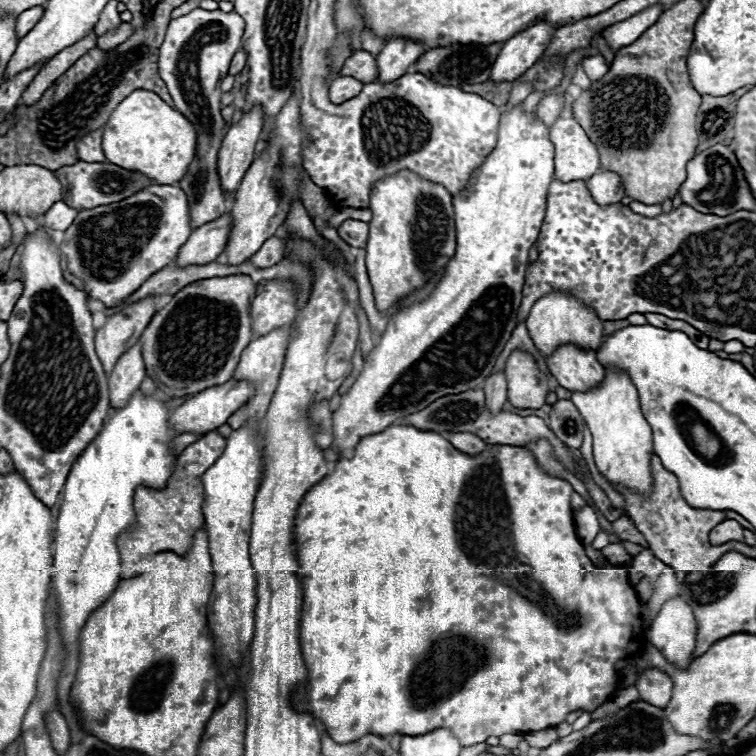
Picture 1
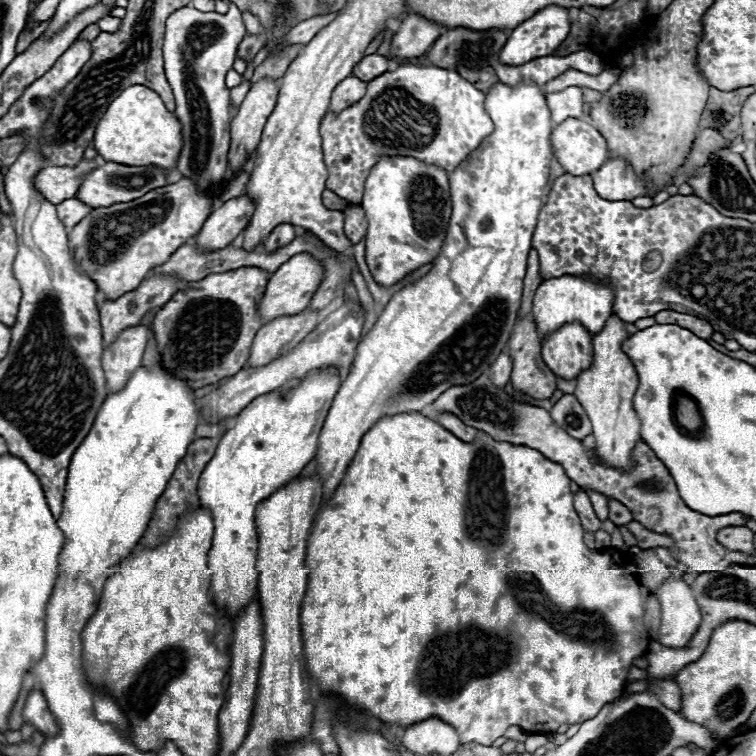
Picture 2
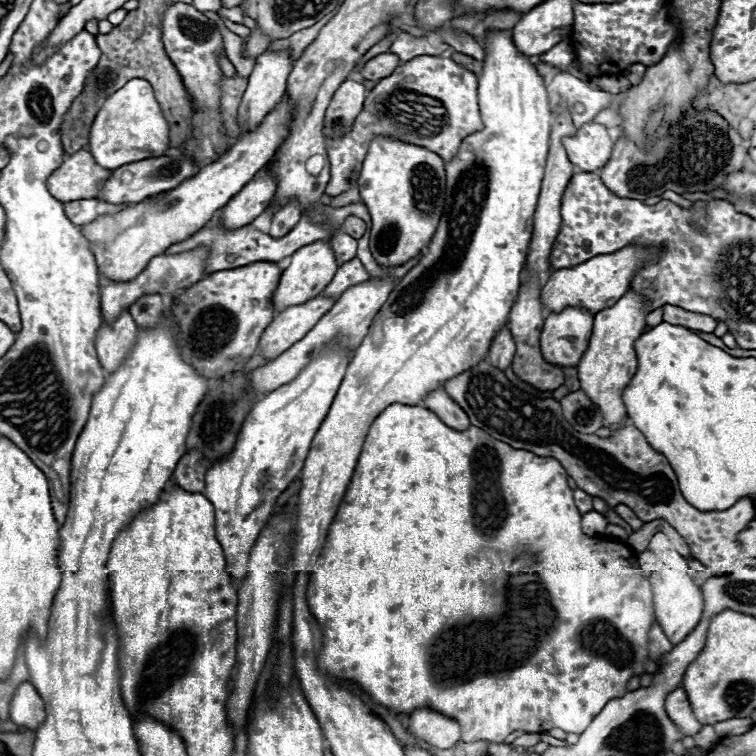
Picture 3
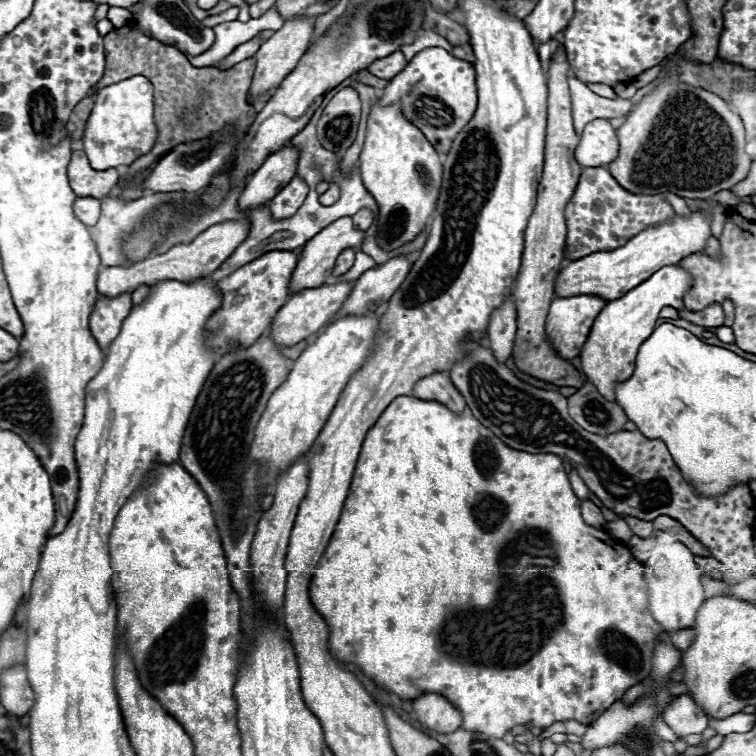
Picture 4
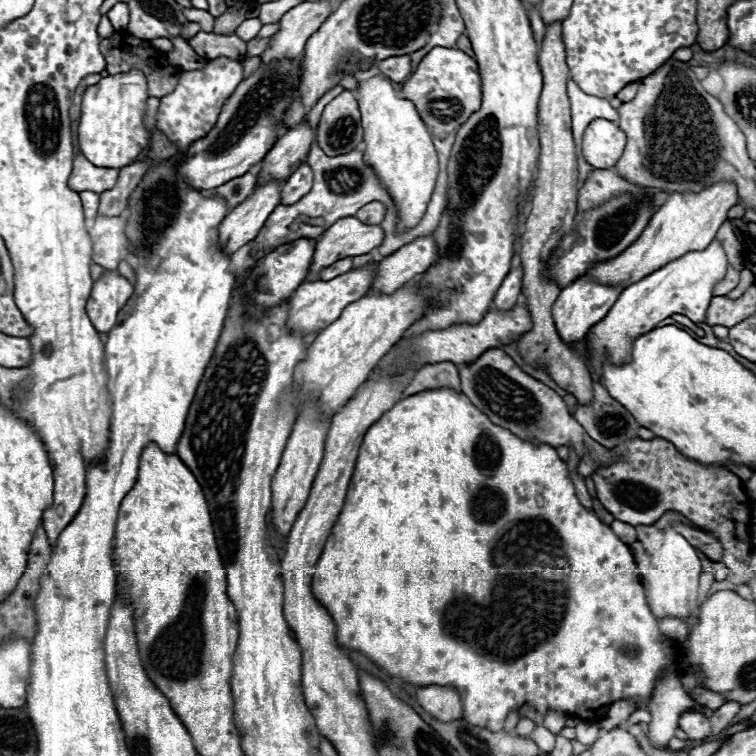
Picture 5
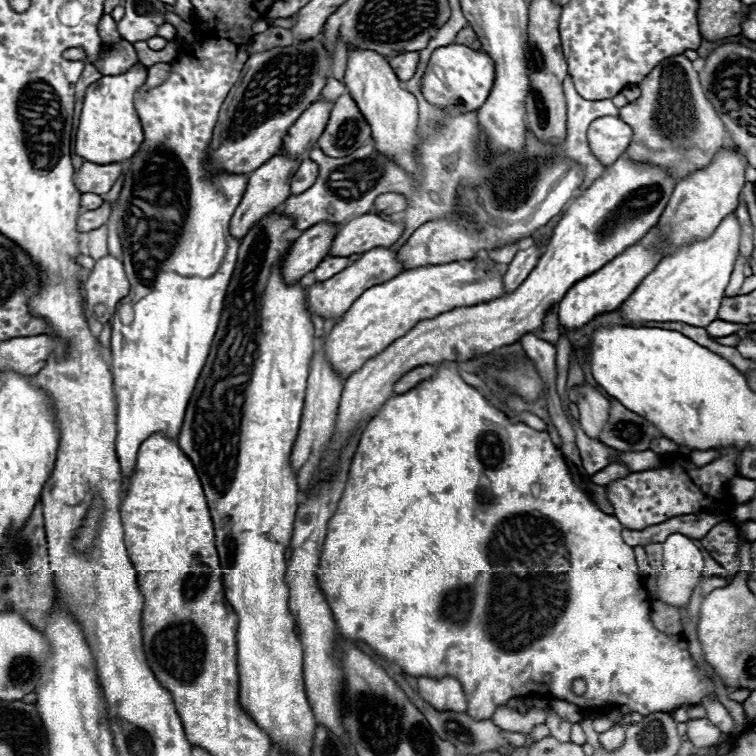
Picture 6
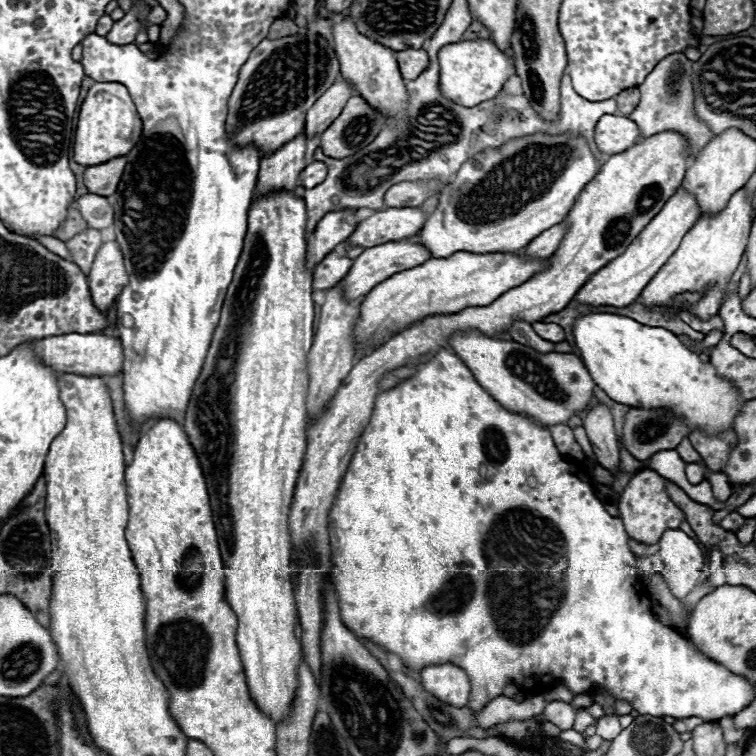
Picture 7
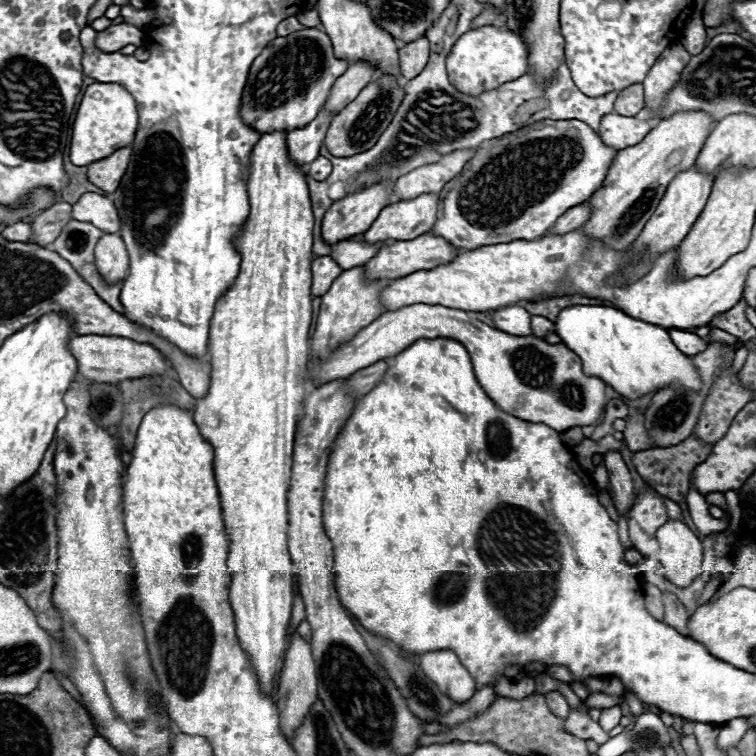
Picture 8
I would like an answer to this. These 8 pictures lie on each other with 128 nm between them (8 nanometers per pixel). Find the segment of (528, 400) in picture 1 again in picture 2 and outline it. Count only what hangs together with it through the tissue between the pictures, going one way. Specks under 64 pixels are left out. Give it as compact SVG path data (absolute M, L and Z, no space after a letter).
M530 316L518 318L512 338L508 340L508 354L512 358L512 386L516 392L536 400L550 398L556 390L556 376L542 362L540 334Z

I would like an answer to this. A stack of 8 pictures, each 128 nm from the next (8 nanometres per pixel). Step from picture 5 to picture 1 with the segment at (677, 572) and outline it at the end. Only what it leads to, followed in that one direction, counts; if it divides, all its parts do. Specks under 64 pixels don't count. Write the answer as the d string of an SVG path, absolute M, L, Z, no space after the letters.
M682 598L668 600L656 614L648 640L676 668L688 668L696 646L696 620L692 608Z

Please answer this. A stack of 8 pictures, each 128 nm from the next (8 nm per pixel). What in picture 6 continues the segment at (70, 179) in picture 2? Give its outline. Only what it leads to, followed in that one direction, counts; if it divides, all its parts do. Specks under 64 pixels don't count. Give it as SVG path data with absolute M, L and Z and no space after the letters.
M84 162L82 168L76 172L74 184L76 184L80 194L86 194L88 190L92 190L94 194L108 194L112 184L116 182L120 170L122 170L120 164L104 164L104 166L100 166L100 164Z

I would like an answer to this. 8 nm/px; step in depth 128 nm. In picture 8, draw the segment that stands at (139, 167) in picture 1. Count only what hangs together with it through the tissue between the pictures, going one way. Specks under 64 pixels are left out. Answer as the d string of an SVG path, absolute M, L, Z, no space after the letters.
M112 82L90 84L78 106L74 128L72 128L72 144L70 144L72 164L88 166L92 162L98 162L114 154L120 148L130 146L134 142L136 128L138 128L136 102L122 84L112 84Z

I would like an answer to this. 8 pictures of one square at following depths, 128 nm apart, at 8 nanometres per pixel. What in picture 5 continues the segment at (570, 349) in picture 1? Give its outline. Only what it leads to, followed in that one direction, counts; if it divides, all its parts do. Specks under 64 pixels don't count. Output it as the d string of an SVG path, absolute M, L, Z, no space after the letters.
M580 278L580 280L574 280L570 286L566 286L554 306L552 306L552 318L554 318L554 326L560 334L560 338L566 342L566 344L574 344L578 340L582 340L588 330L600 322L600 318L604 318L604 314L608 314L608 310L612 308L612 302L616 302L616 298L620 296L620 290L622 288L610 288L610 286L602 286L602 284L594 284L586 278Z

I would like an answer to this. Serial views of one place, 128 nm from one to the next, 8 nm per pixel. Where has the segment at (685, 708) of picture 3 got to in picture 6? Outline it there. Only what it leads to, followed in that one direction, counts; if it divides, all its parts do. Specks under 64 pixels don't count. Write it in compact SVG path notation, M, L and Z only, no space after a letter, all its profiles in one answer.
M706 718L686 722L688 740L698 748L712 748L720 742L720 730Z

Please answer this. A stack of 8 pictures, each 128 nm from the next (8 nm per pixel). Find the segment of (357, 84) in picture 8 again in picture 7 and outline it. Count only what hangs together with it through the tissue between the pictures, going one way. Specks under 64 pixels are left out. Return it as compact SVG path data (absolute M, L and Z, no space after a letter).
M336 82L332 84L316 102L314 106L308 110L306 114L306 124L304 124L304 134L308 138L320 136L340 114L340 110L344 108L344 102L348 102L348 98L352 96L352 86L348 82Z

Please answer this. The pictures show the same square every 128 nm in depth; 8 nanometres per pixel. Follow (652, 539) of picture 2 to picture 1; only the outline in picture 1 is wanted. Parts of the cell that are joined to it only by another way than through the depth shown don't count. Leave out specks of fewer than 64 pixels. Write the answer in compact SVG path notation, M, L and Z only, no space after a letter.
M618 518L612 522L612 528L616 532L616 536L622 540L622 542L634 542L634 544L640 544L646 548L646 540L644 536L634 528L634 524L628 520L628 518Z

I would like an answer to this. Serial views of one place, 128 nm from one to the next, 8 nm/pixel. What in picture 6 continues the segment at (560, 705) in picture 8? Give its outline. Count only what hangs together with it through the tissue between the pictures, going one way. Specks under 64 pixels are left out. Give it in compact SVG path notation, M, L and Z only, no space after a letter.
M550 712L548 720L546 720L546 726L548 726L552 738L556 738L558 742L570 742L570 726L572 724L568 720L562 720L554 712Z

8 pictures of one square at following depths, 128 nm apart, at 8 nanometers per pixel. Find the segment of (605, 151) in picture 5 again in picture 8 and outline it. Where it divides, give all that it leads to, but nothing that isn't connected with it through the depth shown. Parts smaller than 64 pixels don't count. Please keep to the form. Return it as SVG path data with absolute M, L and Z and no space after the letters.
M606 114L600 122L600 138L606 146L620 150L620 146L632 146L632 142L640 142L644 134L648 134L650 122L640 120L634 116L620 116L620 114Z

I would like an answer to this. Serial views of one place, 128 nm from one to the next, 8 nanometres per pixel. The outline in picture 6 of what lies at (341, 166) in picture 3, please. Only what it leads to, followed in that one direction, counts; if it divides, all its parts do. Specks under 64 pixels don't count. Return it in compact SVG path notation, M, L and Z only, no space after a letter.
M448 44L432 52L428 68L420 80L420 90L432 106L444 110L448 116L460 116L476 112L486 102L492 84L494 64L484 52L472 50L464 44Z

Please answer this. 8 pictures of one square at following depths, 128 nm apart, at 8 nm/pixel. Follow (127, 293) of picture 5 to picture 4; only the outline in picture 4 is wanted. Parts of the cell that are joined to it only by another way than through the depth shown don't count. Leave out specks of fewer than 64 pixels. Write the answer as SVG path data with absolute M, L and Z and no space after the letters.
M120 294L116 298L98 298L90 316L90 330L104 354L108 352L114 338L120 334L122 322L130 314L130 310L130 294Z

